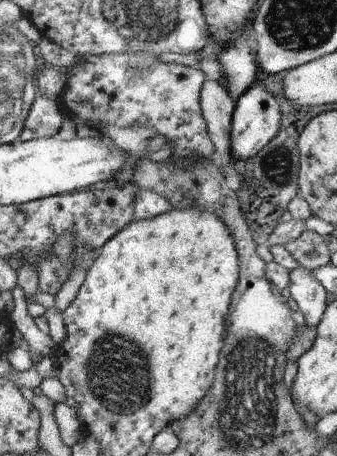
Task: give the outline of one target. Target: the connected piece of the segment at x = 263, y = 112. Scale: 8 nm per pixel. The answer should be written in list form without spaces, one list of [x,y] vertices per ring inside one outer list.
[[[253,84],[236,102],[235,112],[232,114],[230,153],[240,163],[255,157],[280,132],[281,121],[279,102],[263,88],[263,84]]]

